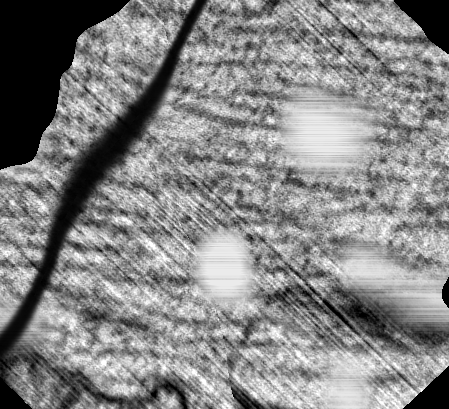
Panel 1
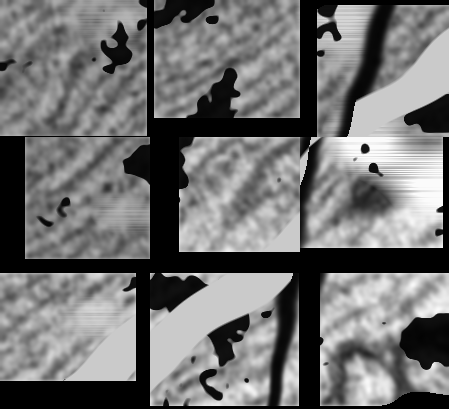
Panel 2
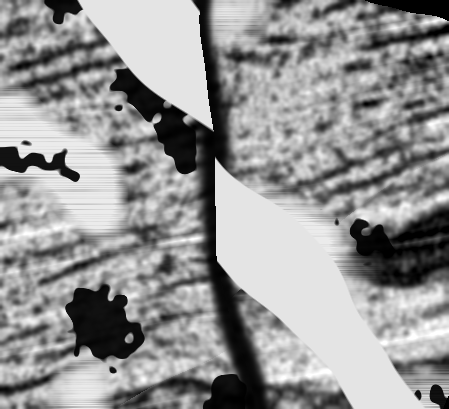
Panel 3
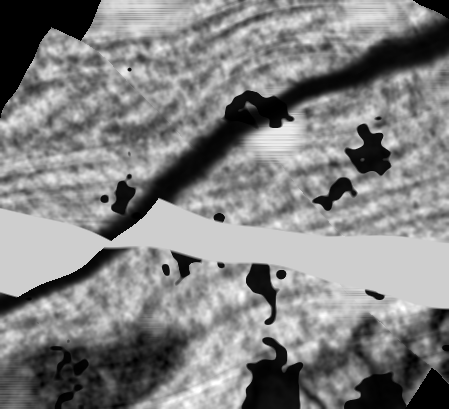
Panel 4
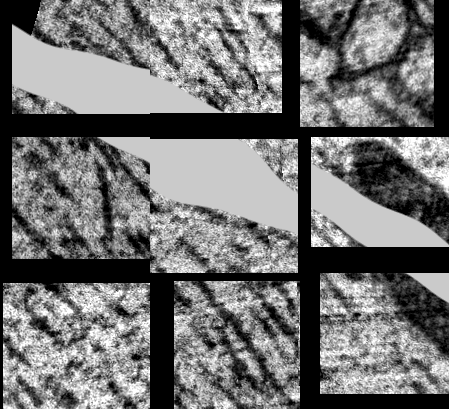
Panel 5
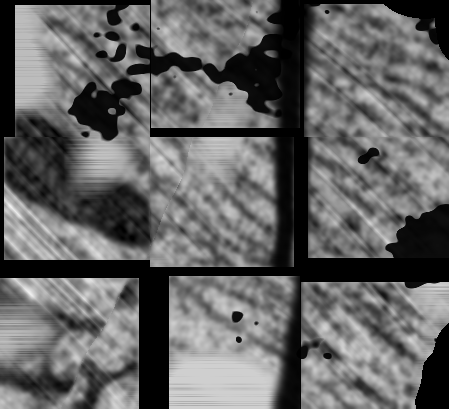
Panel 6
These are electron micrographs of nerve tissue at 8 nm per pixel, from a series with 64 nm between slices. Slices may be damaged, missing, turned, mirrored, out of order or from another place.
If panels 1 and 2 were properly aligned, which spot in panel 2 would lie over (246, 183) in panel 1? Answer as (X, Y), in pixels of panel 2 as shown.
(284, 155)

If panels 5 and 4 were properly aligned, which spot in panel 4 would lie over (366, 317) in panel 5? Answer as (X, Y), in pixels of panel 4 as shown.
(56, 301)

